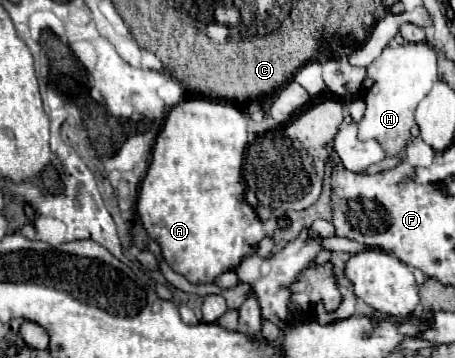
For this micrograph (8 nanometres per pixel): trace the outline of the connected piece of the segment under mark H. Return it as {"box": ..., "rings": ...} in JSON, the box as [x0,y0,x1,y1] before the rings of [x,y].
{"box":[358,44,438,158],"rings":[[[390,44],[368,66],[368,76],[374,80],[374,84],[364,98],[366,112],[358,122],[358,138],[376,138],[382,144],[386,158],[396,156],[412,140],[410,130],[416,124],[416,106],[438,80],[436,52],[428,44]]]}

